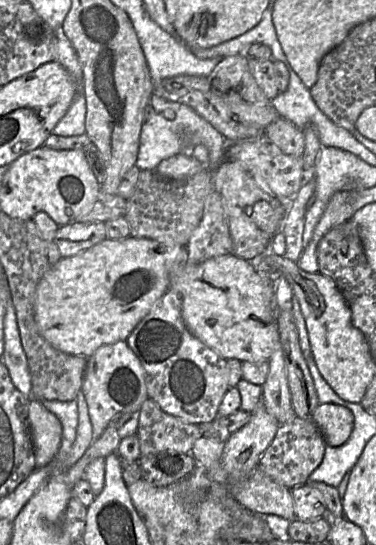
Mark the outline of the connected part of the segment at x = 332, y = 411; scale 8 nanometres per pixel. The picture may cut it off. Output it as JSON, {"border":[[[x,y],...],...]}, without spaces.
{"border":[[[320,403],[312,420],[331,446],[341,446],[350,437],[354,427],[354,415],[346,407],[333,403]]]}

